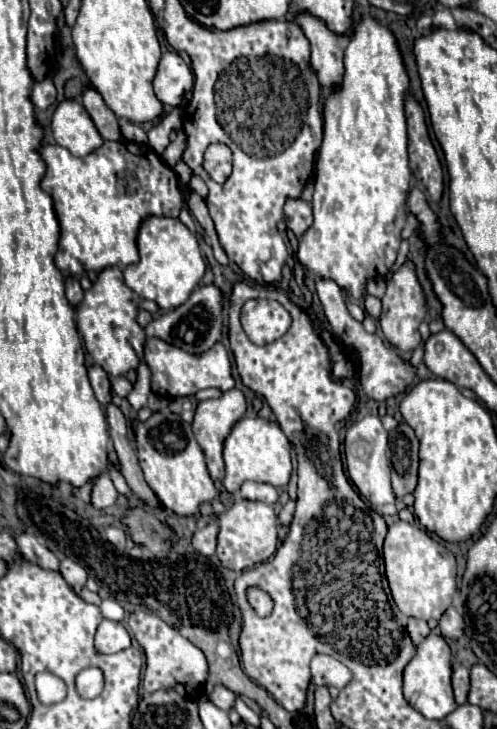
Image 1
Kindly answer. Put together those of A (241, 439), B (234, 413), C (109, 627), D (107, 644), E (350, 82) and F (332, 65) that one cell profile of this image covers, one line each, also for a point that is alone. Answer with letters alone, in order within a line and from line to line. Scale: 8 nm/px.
A
B
C D
E
F

